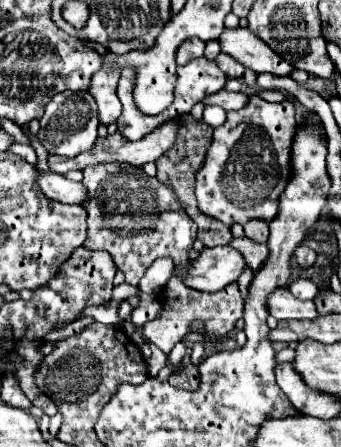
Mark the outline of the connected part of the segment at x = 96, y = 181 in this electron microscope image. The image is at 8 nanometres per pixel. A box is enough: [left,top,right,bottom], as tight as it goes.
[84,164,196,286]

